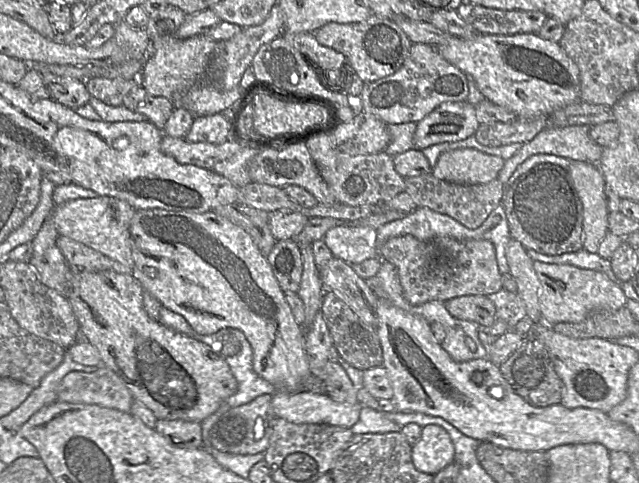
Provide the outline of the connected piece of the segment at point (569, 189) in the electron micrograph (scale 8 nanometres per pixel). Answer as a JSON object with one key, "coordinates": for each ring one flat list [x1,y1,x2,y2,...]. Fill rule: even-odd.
{"coordinates":[[549,163,533,167,512,183,502,205,511,238,526,249,545,255,583,249,583,205,567,169]]}

